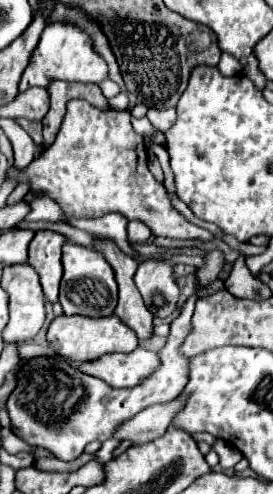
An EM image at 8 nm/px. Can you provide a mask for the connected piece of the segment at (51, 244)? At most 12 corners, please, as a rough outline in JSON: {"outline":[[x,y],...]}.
{"outline":[[39,230],[29,246],[45,298],[55,304],[63,276],[63,234]]}

